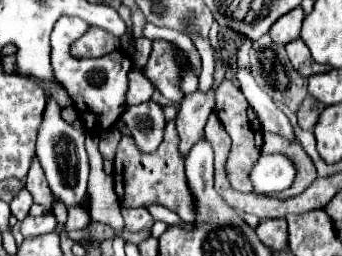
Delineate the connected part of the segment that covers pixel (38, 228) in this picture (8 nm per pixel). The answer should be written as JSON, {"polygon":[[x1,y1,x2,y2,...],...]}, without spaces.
{"polygon":[[25,217,25,221,21,223,21,233,23,237,39,237,51,233,55,223,55,217]]}

